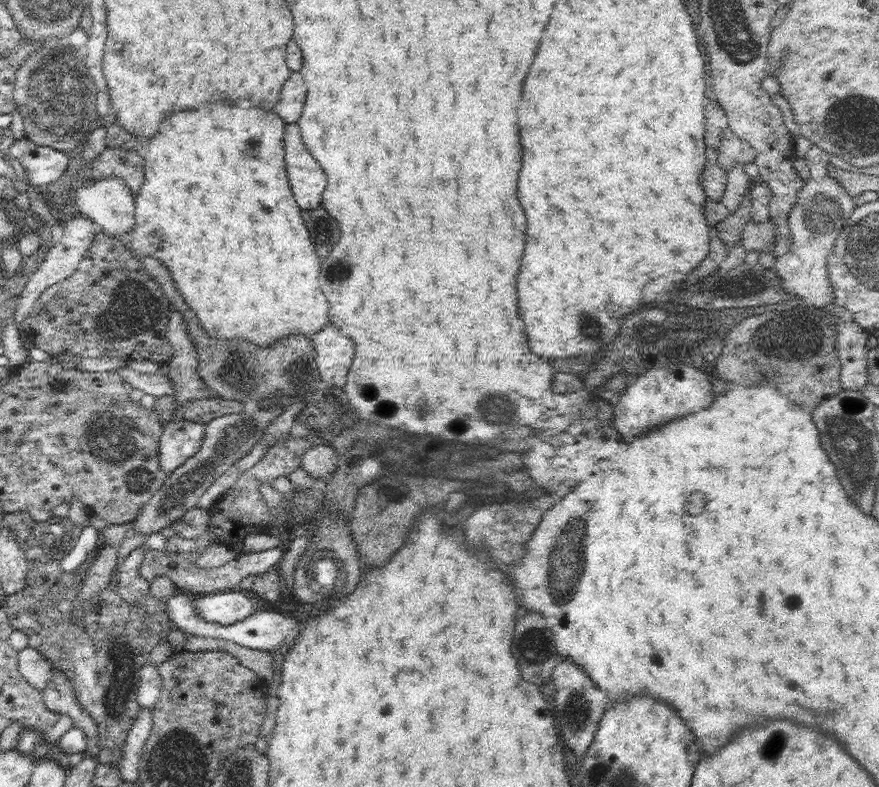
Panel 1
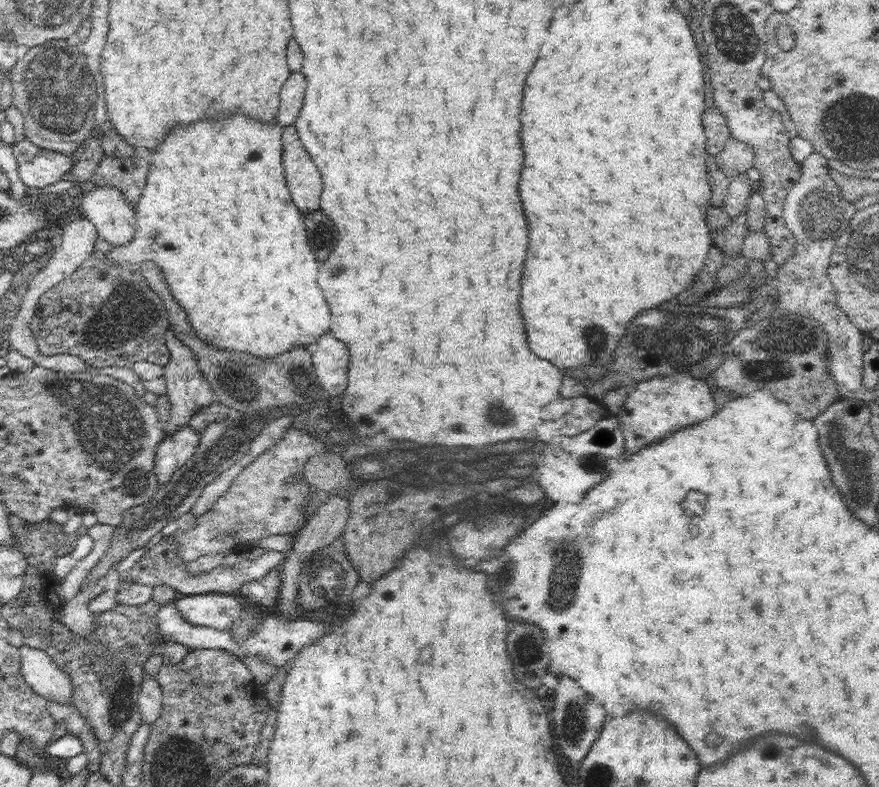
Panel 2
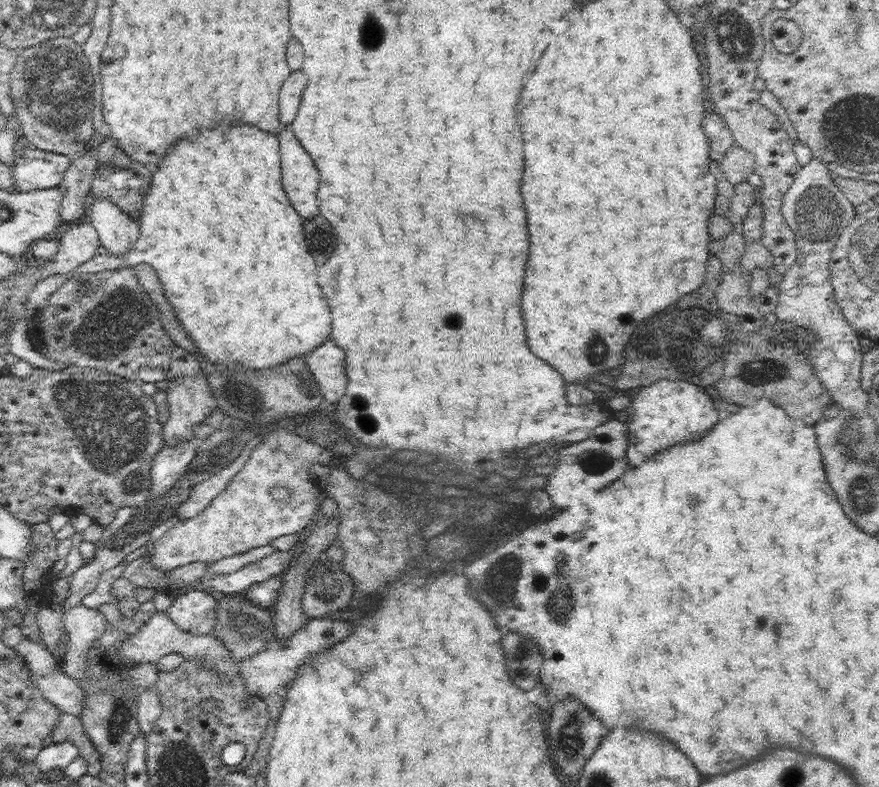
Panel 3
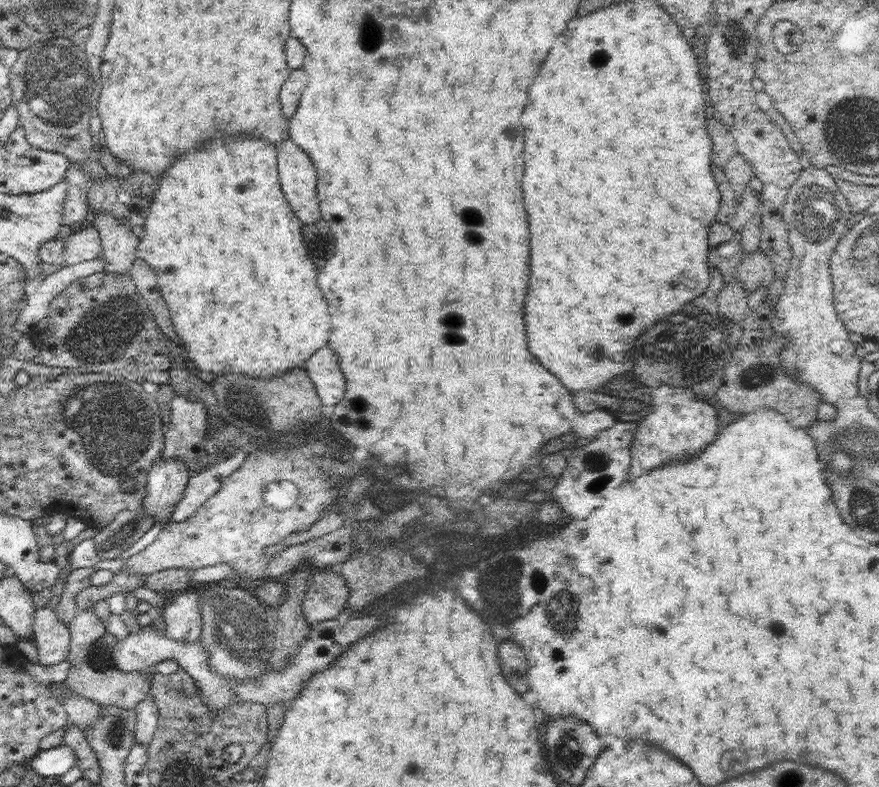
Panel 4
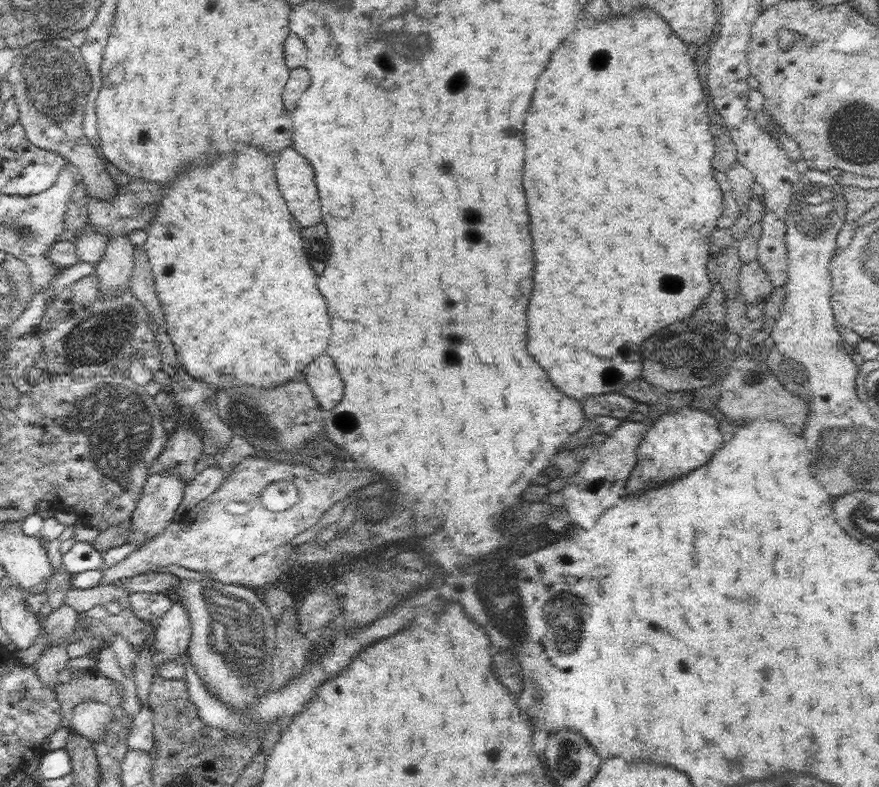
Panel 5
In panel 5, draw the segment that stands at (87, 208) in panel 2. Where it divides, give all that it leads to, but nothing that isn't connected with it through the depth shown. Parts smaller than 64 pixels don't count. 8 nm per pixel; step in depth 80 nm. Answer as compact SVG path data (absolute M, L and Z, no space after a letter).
M128 235L106 237L106 253L95 265L93 277L99 280L99 294L102 299L111 299L119 290L128 288L133 273L134 250Z

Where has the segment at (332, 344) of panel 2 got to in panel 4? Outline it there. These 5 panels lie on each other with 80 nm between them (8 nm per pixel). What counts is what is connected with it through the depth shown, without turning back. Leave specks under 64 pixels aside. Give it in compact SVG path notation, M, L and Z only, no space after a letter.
M326 346L305 364L304 369L314 383L324 408L328 411L344 396L344 374L340 370L336 354L332 352L330 346Z

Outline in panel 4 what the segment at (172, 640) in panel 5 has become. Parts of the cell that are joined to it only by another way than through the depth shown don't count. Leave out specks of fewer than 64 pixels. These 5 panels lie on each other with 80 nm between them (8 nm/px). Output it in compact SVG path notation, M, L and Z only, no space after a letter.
M194 587L169 601L160 618L165 635L176 642L196 642L201 633L201 602Z

